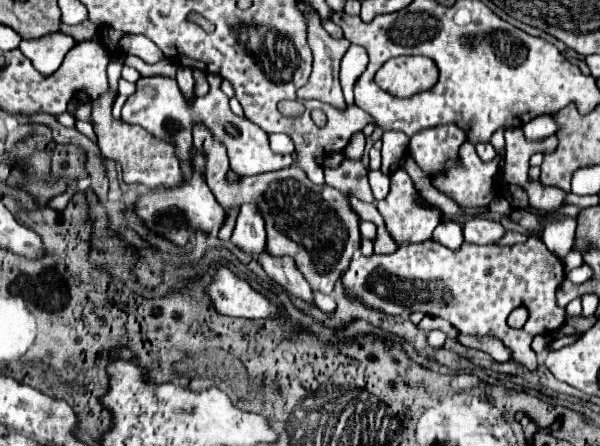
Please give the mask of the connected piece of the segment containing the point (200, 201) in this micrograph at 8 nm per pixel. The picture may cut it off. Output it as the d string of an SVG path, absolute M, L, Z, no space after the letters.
M194 146L192 152L196 170L192 170L192 176L184 186L176 190L154 190L154 194L142 196L138 202L138 214L146 222L146 226L178 246L184 246L194 230L200 228L204 232L212 232L214 228L220 228L226 218L226 210L220 208L216 198L210 194L208 184L204 182L204 156Z

